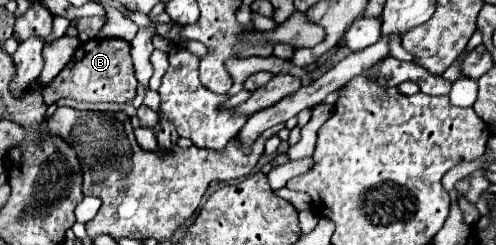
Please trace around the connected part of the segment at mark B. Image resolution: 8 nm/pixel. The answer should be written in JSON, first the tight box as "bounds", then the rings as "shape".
{"bounds":[41,39,137,105],"shape":[[[99,39],[81,43],[75,51],[75,57],[65,65],[65,69],[41,89],[45,103],[51,105],[61,97],[93,103],[129,103],[137,95],[137,79],[131,61],[131,47],[123,39]]]}

